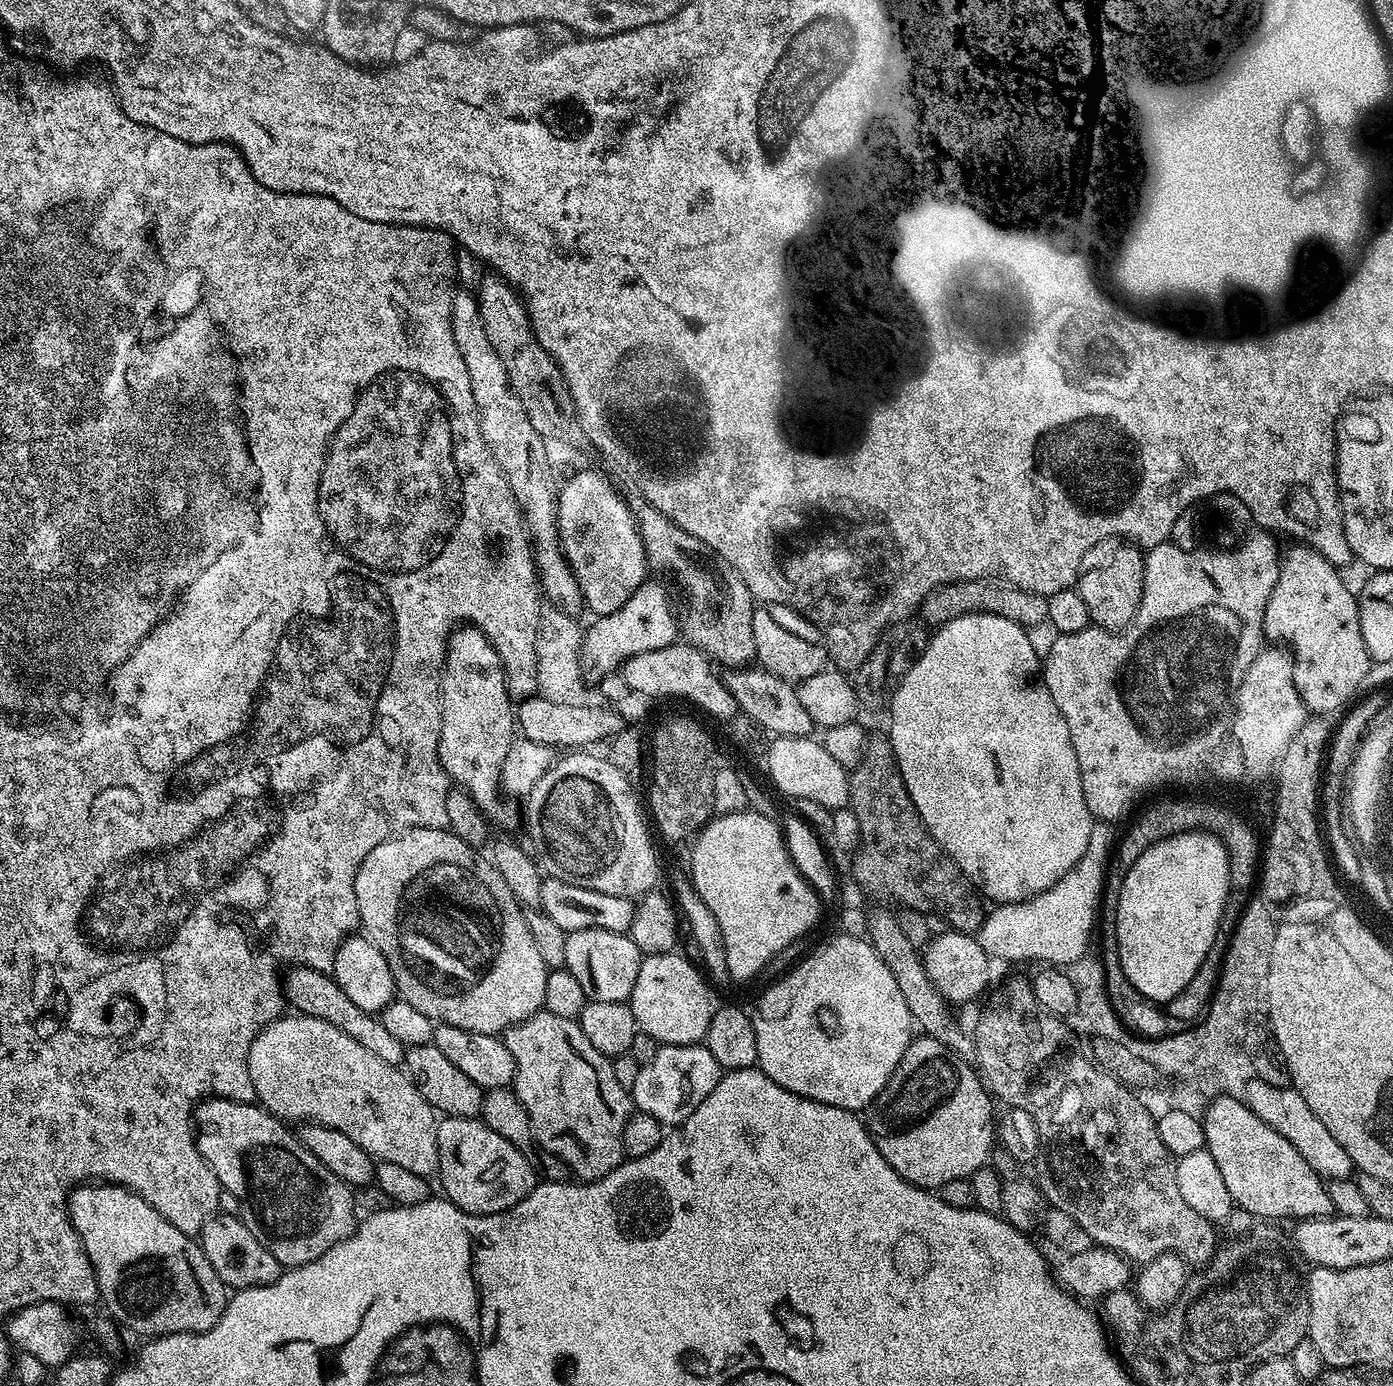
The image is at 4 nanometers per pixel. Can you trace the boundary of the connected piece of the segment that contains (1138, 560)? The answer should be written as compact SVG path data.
M1127 542L1119 546L1121 548L1105 564L1100 564L1097 568L1085 567L1074 585L1082 602L1086 602L1089 621L1109 634L1123 632L1136 617L1144 589L1145 553Z

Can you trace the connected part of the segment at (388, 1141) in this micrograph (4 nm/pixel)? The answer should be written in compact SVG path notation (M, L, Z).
M281 1015L279 1020L267 1024L250 1046L248 1069L257 1101L285 1122L311 1122L342 1130L342 1134L358 1142L373 1160L395 1162L414 1174L431 1177L440 1166L436 1141L438 1116L407 1075L397 1065L382 1062L382 1058L370 1054L370 1050L354 1042L354 1038L342 1034L338 1026L330 1026L330 1022L313 1016L288 1015Z

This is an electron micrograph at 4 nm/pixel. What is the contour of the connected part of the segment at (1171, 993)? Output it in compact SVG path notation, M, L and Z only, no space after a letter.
M1182 832L1166 837L1164 840L1151 845L1141 854L1136 862L1127 868L1117 904L1117 944L1118 954L1121 956L1122 970L1125 971L1126 978L1130 978L1130 982L1134 986L1134 990L1138 990L1138 994L1142 994L1148 1000L1155 1000L1157 1004L1164 1006L1176 995L1185 992L1187 984L1190 982L1190 978L1194 978L1198 966L1202 966L1206 954L1210 954L1210 946L1214 946L1218 942L1216 931L1220 928L1220 919L1224 916L1224 907L1228 904L1228 896L1230 897L1230 885L1228 882L1228 852L1219 838L1208 832Z

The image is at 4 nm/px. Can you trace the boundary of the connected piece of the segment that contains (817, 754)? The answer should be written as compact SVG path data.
M777 736L767 745L766 750L772 753L768 776L776 783L778 791L796 796L797 801L818 802L829 810L849 807L849 769L838 766L838 762L826 754L819 739L812 736Z

